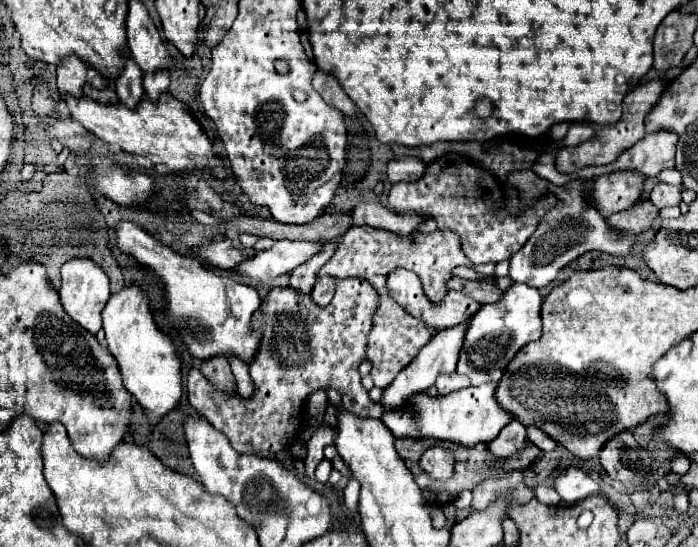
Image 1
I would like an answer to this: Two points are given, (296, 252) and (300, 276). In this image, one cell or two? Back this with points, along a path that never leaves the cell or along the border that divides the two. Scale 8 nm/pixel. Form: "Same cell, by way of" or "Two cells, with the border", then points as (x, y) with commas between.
Two cells, with the border (290, 273), (295, 267), (306, 263), (316, 254), (319, 254), (322, 251), (322, 244)

